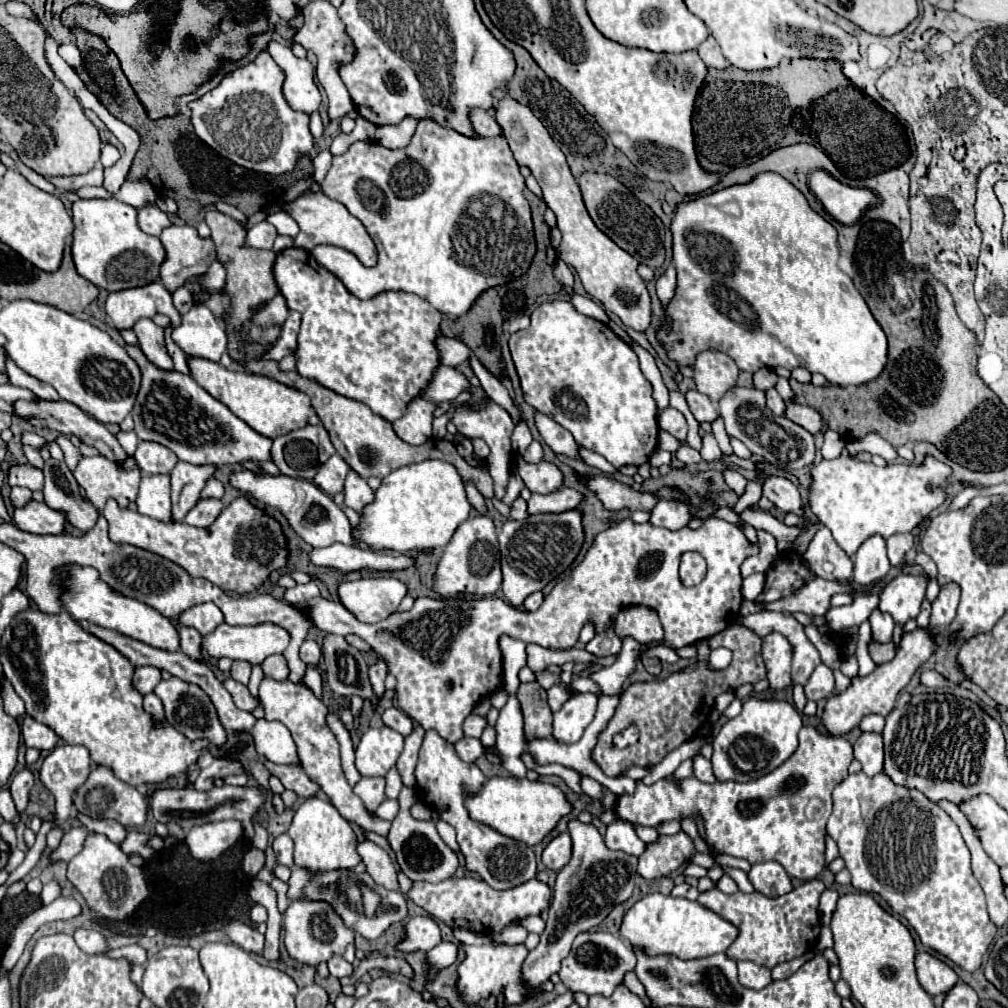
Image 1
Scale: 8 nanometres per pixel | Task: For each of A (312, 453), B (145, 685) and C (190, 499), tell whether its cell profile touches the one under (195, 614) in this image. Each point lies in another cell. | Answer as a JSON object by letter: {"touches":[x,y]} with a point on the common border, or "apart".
{"A":"apart","B":"apart","C":"apart"}

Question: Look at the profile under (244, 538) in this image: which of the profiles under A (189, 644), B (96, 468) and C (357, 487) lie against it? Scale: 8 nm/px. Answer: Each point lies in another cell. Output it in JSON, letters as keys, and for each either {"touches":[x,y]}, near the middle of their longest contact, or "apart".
{"A":"apart","B":{"touches":[116,503]},"C":"apart"}

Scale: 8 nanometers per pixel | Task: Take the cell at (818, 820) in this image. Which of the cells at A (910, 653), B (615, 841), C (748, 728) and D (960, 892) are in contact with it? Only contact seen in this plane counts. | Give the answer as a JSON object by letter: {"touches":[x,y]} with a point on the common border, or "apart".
{"A":{"touches":[833,735]},"B":{"touches":[625,820]},"C":{"touches":[768,772]},"D":{"touches":[832,802]}}

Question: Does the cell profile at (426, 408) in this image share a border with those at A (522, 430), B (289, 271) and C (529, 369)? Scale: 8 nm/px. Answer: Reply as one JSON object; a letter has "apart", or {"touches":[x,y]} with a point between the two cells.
{"A":"apart","B":{"touches":[406,408]},"C":"apart"}

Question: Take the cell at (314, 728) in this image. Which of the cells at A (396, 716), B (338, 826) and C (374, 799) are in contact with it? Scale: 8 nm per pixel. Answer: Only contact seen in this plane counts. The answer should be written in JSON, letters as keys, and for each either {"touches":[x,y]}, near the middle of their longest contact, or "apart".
{"A":"apart","B":{"touches":[336,809]},"C":{"touches":[361,801]}}

